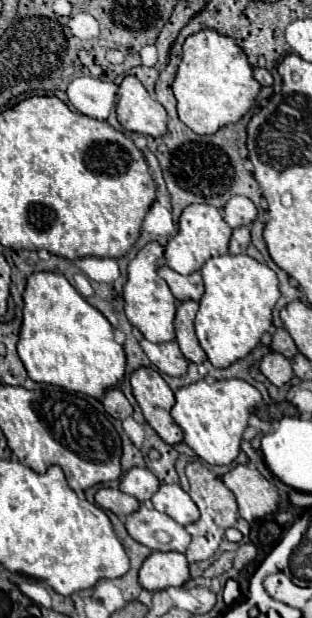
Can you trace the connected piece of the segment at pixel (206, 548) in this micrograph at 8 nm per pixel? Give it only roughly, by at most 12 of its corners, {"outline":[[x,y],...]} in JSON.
{"outline":[[200,461],[186,465],[200,521],[186,525],[190,563],[210,559],[236,525],[234,493]]}

